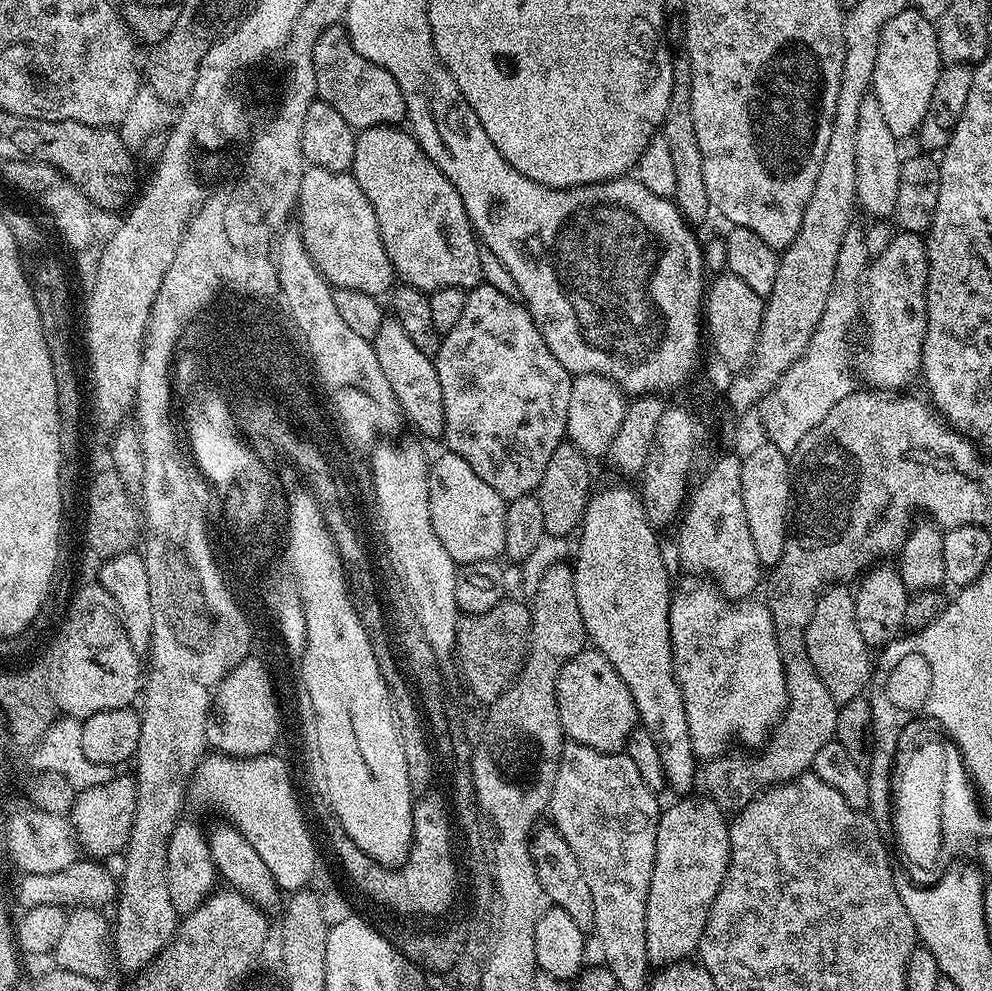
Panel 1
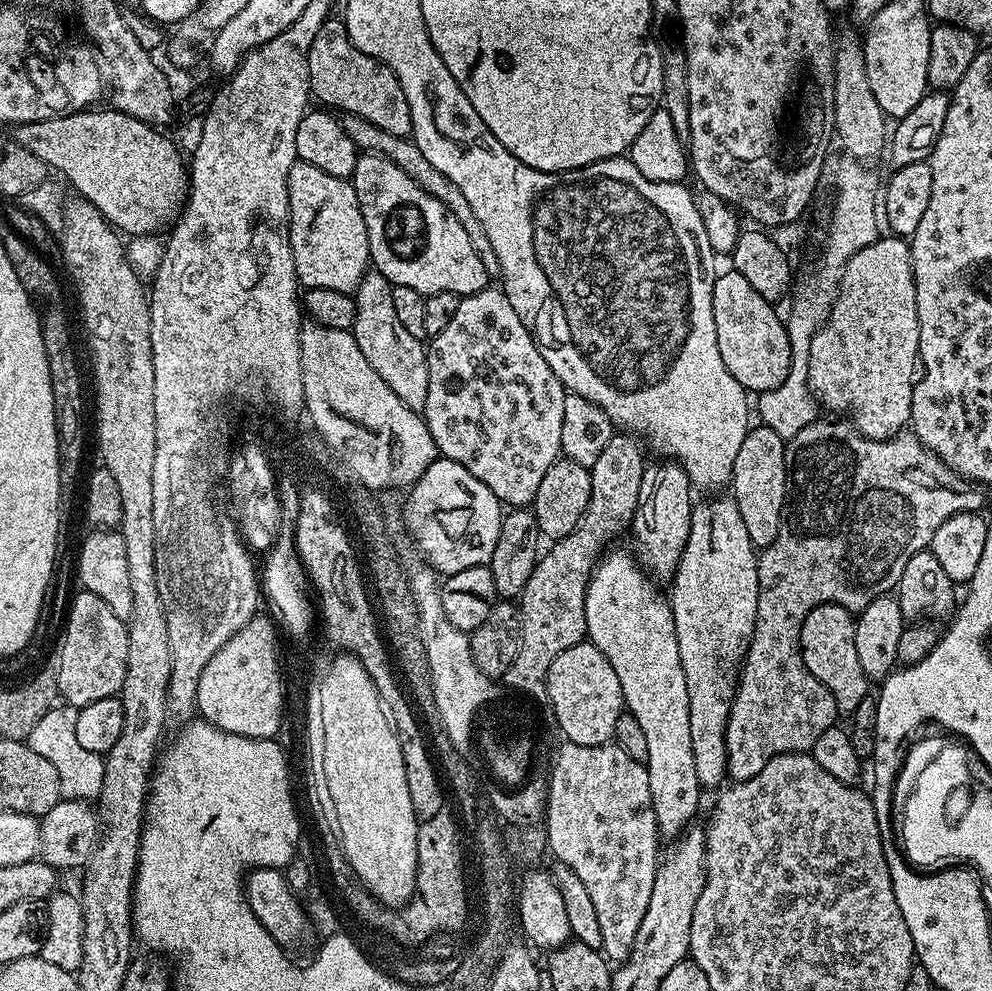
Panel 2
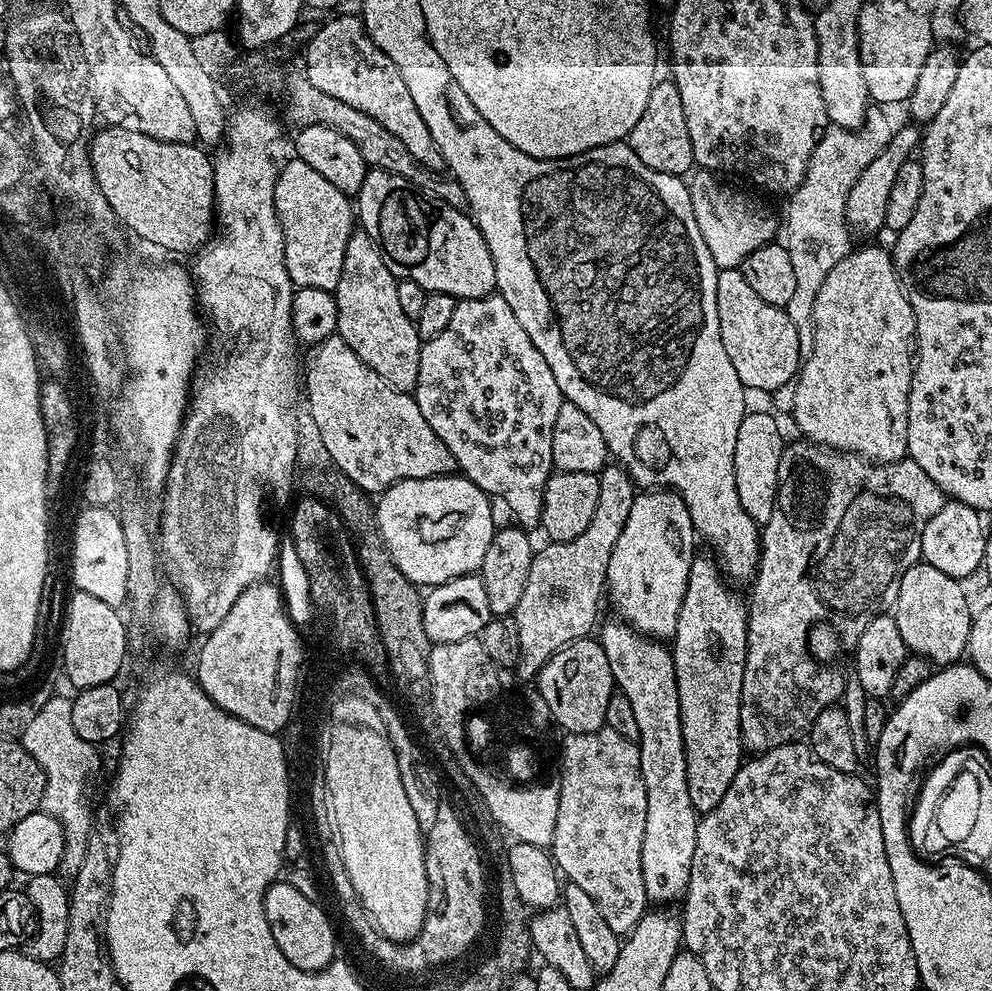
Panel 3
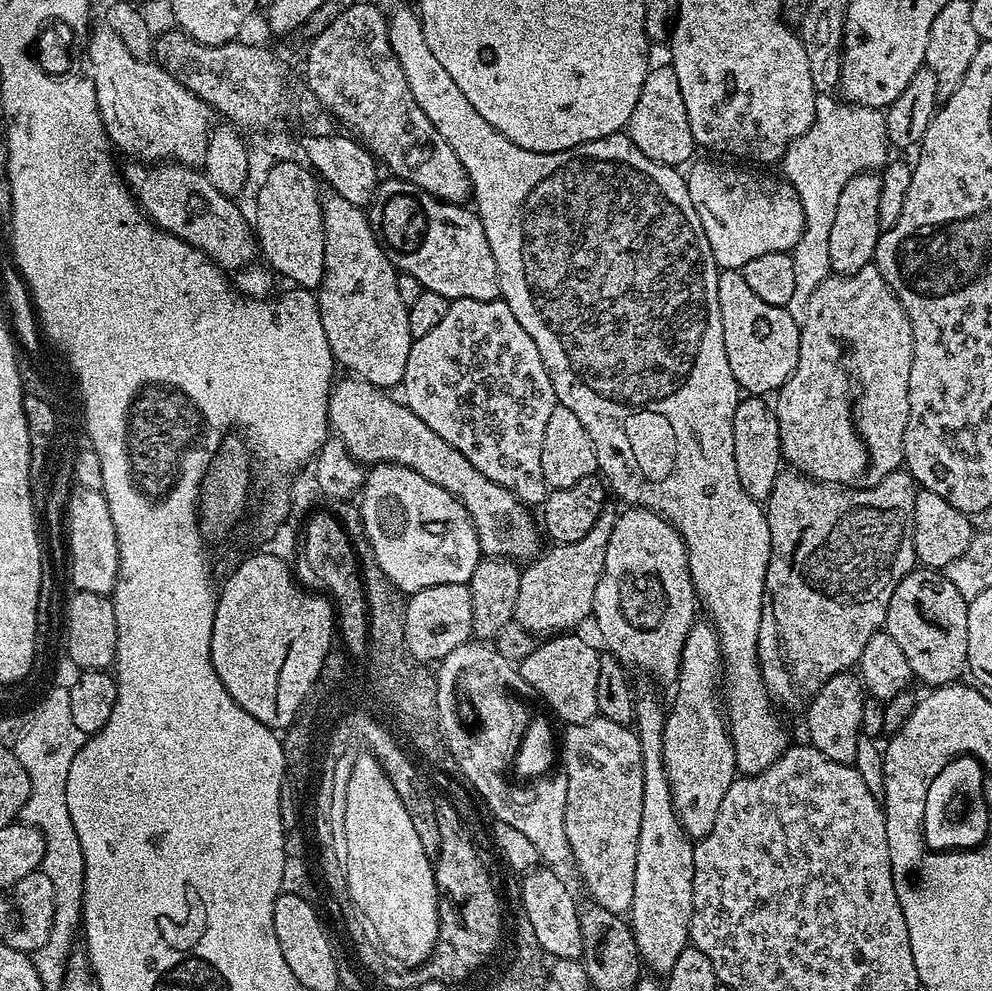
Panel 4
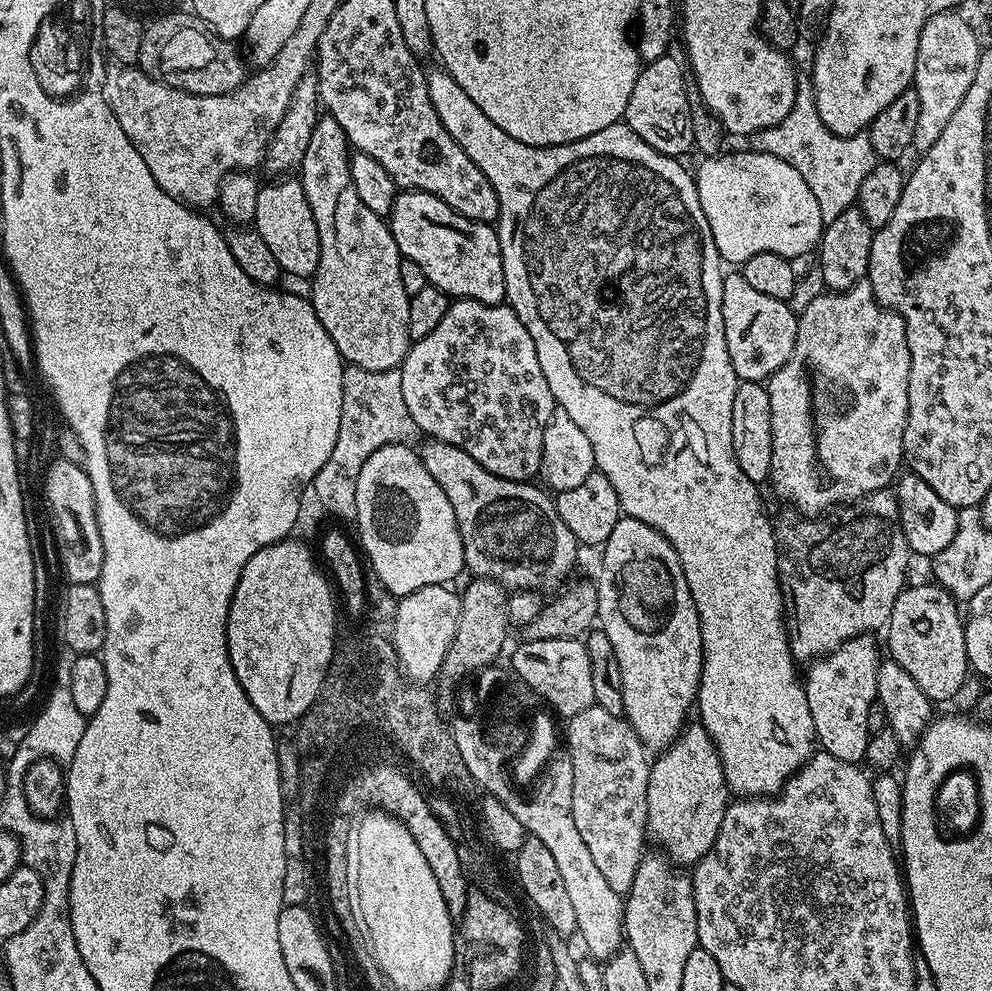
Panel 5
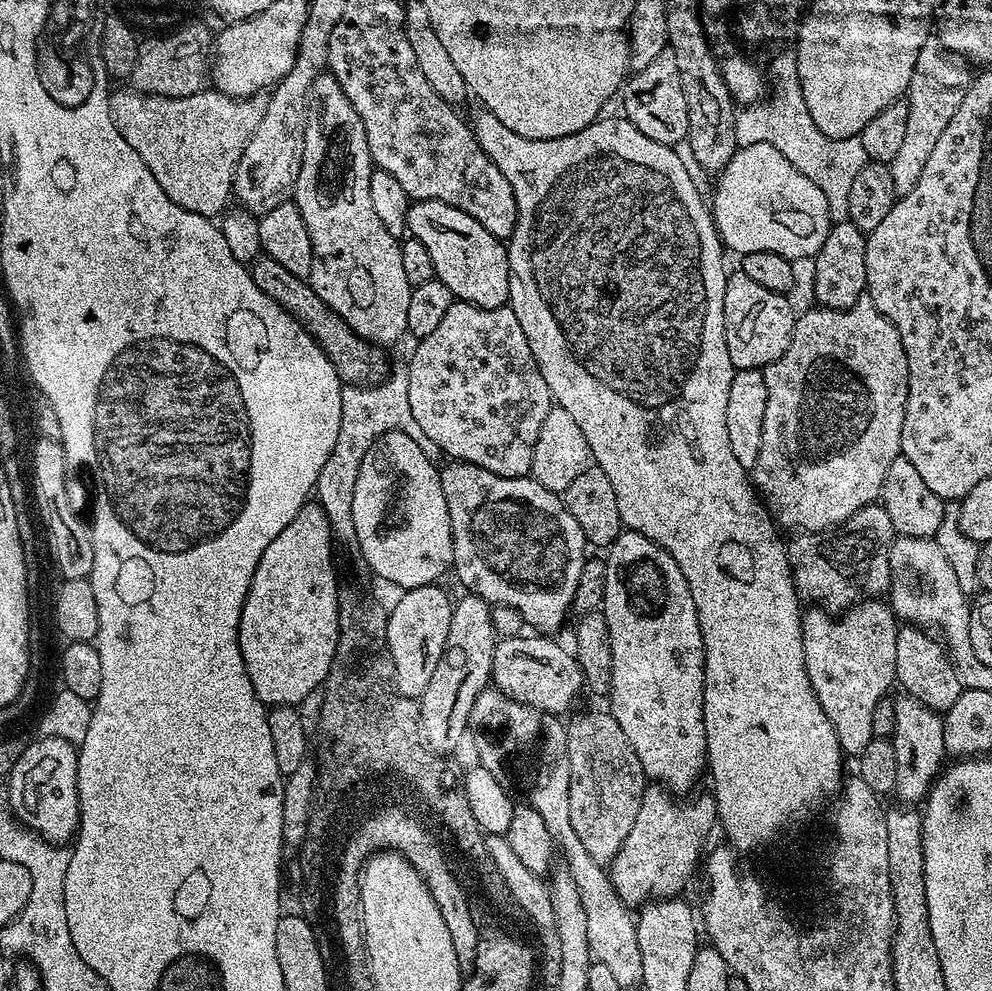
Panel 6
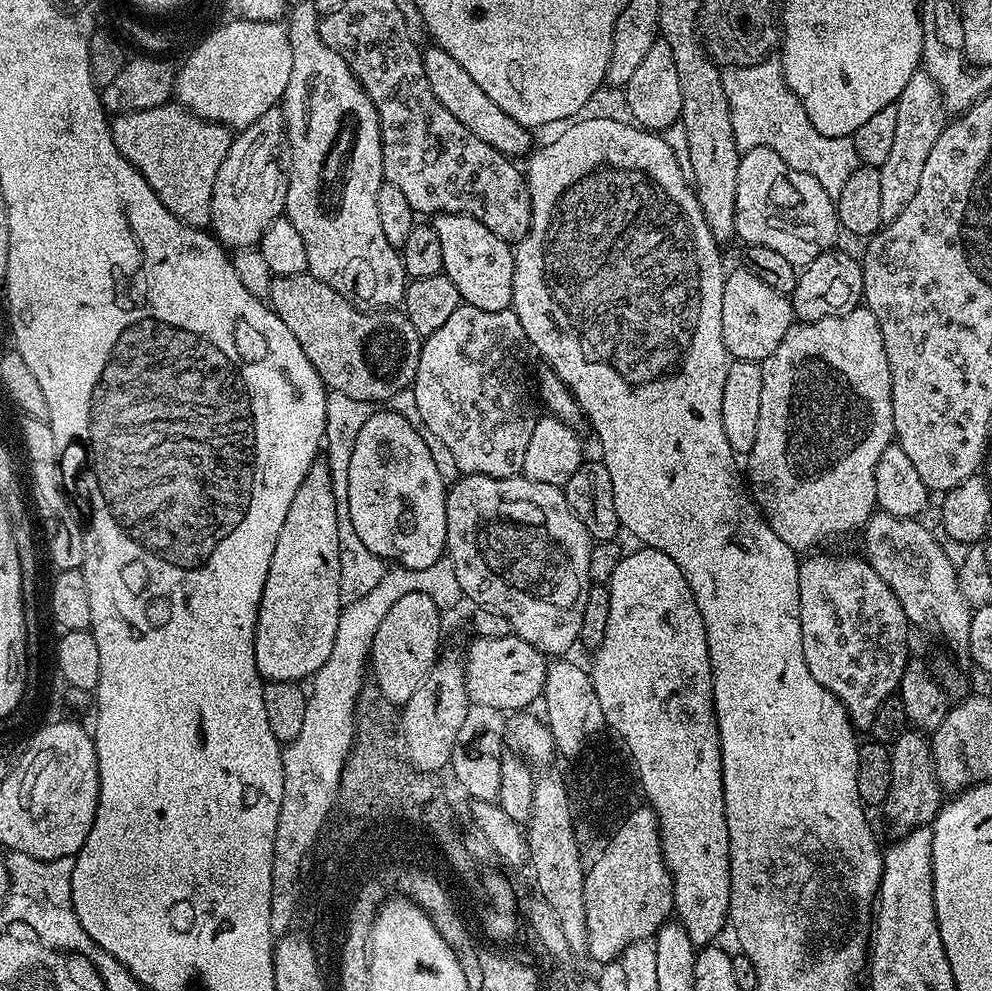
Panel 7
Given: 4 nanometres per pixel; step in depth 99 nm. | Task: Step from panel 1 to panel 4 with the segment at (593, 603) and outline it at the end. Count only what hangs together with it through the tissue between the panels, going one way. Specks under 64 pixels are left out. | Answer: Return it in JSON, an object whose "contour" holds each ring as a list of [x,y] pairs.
{"contour":[[[641,695],[636,701],[636,719],[634,731],[642,746],[642,826],[638,826],[638,854],[634,866],[634,898],[630,909],[630,927],[634,934],[636,951],[640,954],[643,967],[652,974],[667,974],[674,970],[678,954],[690,944],[690,922],[692,921],[692,903],[694,902],[694,844],[687,832],[678,822],[674,802],[670,794],[670,782],[666,778],[666,766],[662,754],[664,742],[665,705],[660,705],[652,696]]]}

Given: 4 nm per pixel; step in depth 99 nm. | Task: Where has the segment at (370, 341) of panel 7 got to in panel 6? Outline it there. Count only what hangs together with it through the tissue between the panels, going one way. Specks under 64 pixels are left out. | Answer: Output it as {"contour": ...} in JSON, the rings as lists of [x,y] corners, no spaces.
{"contour":[[[263,254],[251,261],[250,271],[254,278],[254,286],[258,286],[258,290],[274,298],[278,306],[282,306],[291,316],[299,320],[302,327],[316,339],[318,346],[322,346],[326,358],[332,363],[334,370],[340,375],[345,385],[367,385],[385,371],[385,349],[369,344],[367,340],[361,340],[359,334],[352,331],[341,316],[334,314],[324,305],[322,298],[314,294],[311,283],[305,277],[290,274],[290,270],[282,270],[282,266],[274,262],[274,258]]]}

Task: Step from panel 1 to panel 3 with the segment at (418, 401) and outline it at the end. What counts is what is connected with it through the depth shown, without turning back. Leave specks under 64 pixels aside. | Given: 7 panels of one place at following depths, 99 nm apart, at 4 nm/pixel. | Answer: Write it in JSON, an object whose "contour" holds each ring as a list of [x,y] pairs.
{"contour":[[[363,230],[353,231],[350,242],[346,242],[346,258],[342,262],[342,278],[338,278],[338,286],[334,293],[336,306],[335,331],[362,358],[370,370],[374,370],[390,387],[400,392],[415,393],[418,382],[418,362],[420,361],[420,335],[416,332],[415,323],[402,314],[402,306],[398,302],[397,278],[390,274],[386,262],[378,247]]]}

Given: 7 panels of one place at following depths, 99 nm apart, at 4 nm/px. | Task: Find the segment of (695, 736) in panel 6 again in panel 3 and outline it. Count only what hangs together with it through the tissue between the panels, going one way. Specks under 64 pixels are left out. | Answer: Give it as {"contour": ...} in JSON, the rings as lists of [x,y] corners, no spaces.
{"contour":[[[644,490],[636,495],[626,526],[622,526],[618,542],[614,542],[614,554],[610,554],[606,585],[607,599],[612,599],[623,623],[653,640],[668,642],[675,637],[690,566],[698,555],[696,543],[698,537],[690,510],[686,510],[686,502],[678,493]]]}

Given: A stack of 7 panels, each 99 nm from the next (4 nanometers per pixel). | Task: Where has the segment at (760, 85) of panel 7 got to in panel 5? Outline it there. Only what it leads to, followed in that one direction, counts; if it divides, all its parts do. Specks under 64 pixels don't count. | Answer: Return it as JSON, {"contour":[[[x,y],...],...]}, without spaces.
{"contour":[[[808,66],[796,68],[796,101],[790,114],[786,114],[782,122],[747,137],[746,144],[753,152],[774,154],[774,158],[790,162],[790,166],[794,166],[798,174],[802,174],[806,186],[810,186],[810,191],[818,202],[818,210],[822,212],[822,218],[826,222],[838,218],[842,210],[855,205],[856,195],[866,174],[870,174],[872,167],[878,163],[874,146],[870,144],[870,138],[866,134],[839,136],[830,131],[826,122],[822,122],[814,99],[812,70]]]}

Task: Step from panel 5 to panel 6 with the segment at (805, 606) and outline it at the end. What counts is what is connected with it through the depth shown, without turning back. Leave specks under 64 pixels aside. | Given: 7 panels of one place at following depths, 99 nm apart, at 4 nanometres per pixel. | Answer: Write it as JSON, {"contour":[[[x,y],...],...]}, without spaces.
{"contour":[[[877,502],[874,504],[867,504],[862,510],[858,510],[854,514],[850,514],[850,518],[846,518],[834,528],[827,528],[824,532],[806,532],[801,531],[792,541],[787,541],[786,547],[788,549],[788,565],[792,567],[792,581],[796,583],[796,590],[800,593],[805,601],[811,602],[813,605],[819,606],[829,613],[840,614],[852,607],[853,604],[865,598],[880,598],[889,591],[891,586],[891,568],[890,568],[890,550],[893,540],[897,538],[894,526],[890,522],[890,514],[886,514],[883,503]]]}

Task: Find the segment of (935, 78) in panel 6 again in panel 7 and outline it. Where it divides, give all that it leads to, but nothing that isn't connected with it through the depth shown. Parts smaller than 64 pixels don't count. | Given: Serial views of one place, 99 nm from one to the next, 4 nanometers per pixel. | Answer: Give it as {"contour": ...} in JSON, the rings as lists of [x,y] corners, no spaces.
{"contour":[[[917,70],[906,82],[906,90],[896,100],[898,122],[894,133],[894,143],[886,162],[880,167],[882,178],[881,209],[885,222],[898,218],[906,205],[914,199],[914,190],[918,190],[918,182],[922,178],[922,166],[926,166],[926,158],[934,142],[938,142],[938,134],[942,134],[946,123],[946,109],[940,87],[934,78],[923,70]]]}

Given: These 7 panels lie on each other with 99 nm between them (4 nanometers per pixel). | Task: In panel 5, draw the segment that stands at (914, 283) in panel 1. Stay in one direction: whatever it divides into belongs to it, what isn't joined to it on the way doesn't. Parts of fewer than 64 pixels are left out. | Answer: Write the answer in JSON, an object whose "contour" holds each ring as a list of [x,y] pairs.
{"contour":[[[866,278],[857,282],[847,292],[828,290],[823,296],[814,298],[814,302],[810,302],[810,306],[806,306],[803,312],[799,313],[796,321],[796,345],[790,358],[766,381],[770,394],[770,418],[772,419],[772,474],[770,480],[771,483],[776,483],[777,494],[785,496],[788,502],[794,505],[796,511],[803,512],[806,516],[819,516],[827,513],[833,506],[850,504],[854,500],[860,500],[866,494],[877,492],[879,488],[889,487],[897,479],[904,460],[909,378],[910,346],[906,342],[904,320],[898,313],[893,312],[890,308],[883,308],[877,302],[874,290]]]}

